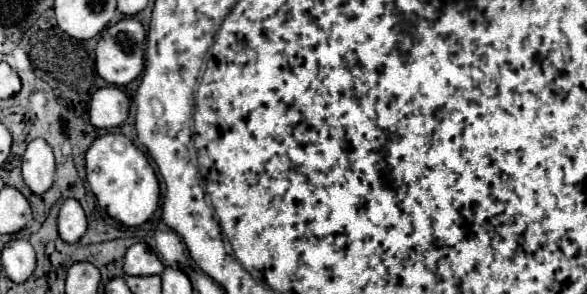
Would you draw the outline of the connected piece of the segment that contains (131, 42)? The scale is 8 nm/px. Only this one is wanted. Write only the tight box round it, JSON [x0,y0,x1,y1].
[96,17,146,87]

